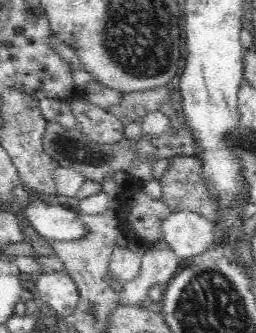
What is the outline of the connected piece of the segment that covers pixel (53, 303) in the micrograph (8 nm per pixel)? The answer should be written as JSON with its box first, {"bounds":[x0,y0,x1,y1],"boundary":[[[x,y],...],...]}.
{"bounds":[35,271,79,317],"boundary":[[[43,271],[35,283],[35,295],[45,301],[59,317],[73,315],[79,305],[79,289],[67,273]]]}

